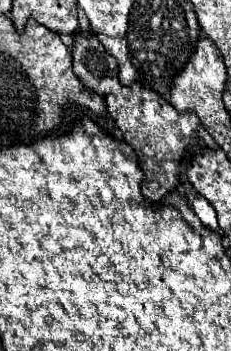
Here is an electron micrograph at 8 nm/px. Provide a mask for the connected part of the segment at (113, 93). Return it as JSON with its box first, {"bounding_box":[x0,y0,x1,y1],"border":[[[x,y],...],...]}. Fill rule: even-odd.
{"bounding_box":[71,28,199,202],"border":[[[83,28],[73,36],[73,46],[71,46],[71,56],[73,56],[73,72],[75,76],[95,94],[99,94],[105,104],[107,104],[107,112],[111,114],[111,118],[115,120],[115,124],[119,126],[119,130],[123,132],[125,142],[135,150],[137,154],[137,162],[139,168],[143,168],[145,178],[141,180],[141,192],[143,196],[147,196],[153,202],[159,202],[167,192],[171,192],[177,182],[179,182],[179,162],[181,158],[187,154],[187,150],[199,142],[197,138],[197,128],[199,128],[199,118],[193,112],[177,112],[167,100],[163,100],[163,96],[159,96],[157,92],[149,92],[149,88],[143,88],[141,84],[131,84],[131,86],[123,86],[119,82],[119,68],[117,68],[117,60],[99,44],[97,36],[91,32],[83,32]]]}

